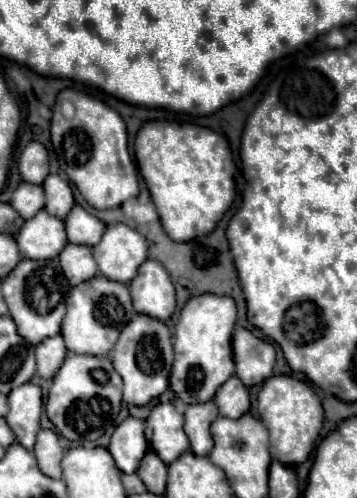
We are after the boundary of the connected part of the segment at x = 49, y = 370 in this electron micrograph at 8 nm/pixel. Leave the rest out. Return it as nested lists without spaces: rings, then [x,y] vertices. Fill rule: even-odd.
[[[56,334],[56,336],[48,338],[48,340],[42,340],[36,346],[38,376],[50,380],[56,374],[56,370],[60,368],[64,356],[66,356],[66,346],[64,346],[64,340],[62,340],[60,334]]]

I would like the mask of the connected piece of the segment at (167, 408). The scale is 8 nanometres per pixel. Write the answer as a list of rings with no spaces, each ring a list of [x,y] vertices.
[[[156,404],[146,420],[146,440],[164,464],[170,464],[188,450],[188,438],[182,424],[184,416],[174,404]]]

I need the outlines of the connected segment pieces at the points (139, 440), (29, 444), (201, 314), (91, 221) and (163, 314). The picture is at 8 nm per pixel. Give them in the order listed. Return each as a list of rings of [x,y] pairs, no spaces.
[[[128,416],[114,430],[108,452],[114,456],[116,466],[124,474],[132,474],[132,472],[136,472],[140,460],[144,458],[146,448],[148,448],[148,444],[144,440],[144,422]]]
[[[28,382],[20,388],[14,388],[8,394],[8,414],[6,422],[12,428],[16,440],[24,444],[24,448],[32,450],[36,442],[36,434],[40,430],[40,414],[42,414],[42,390],[40,386]]]
[[[198,294],[192,296],[176,324],[174,336],[174,364],[170,374],[170,388],[184,404],[198,404],[204,400],[212,400],[216,388],[234,374],[232,360],[232,330],[236,324],[236,304],[230,296],[216,294]]]
[[[78,204],[72,208],[72,212],[66,216],[64,222],[66,222],[68,242],[84,244],[84,246],[96,246],[106,228],[102,220],[98,220]]]
[[[146,260],[130,282],[136,312],[168,320],[176,308],[176,294],[166,268],[158,260]]]

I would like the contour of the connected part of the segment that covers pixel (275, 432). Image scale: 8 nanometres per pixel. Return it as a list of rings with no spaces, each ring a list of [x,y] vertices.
[[[286,374],[268,378],[258,392],[258,412],[260,420],[270,432],[270,454],[274,460],[292,466],[304,462],[310,456],[314,440],[318,438],[324,422],[324,410],[320,398],[306,382]]]

